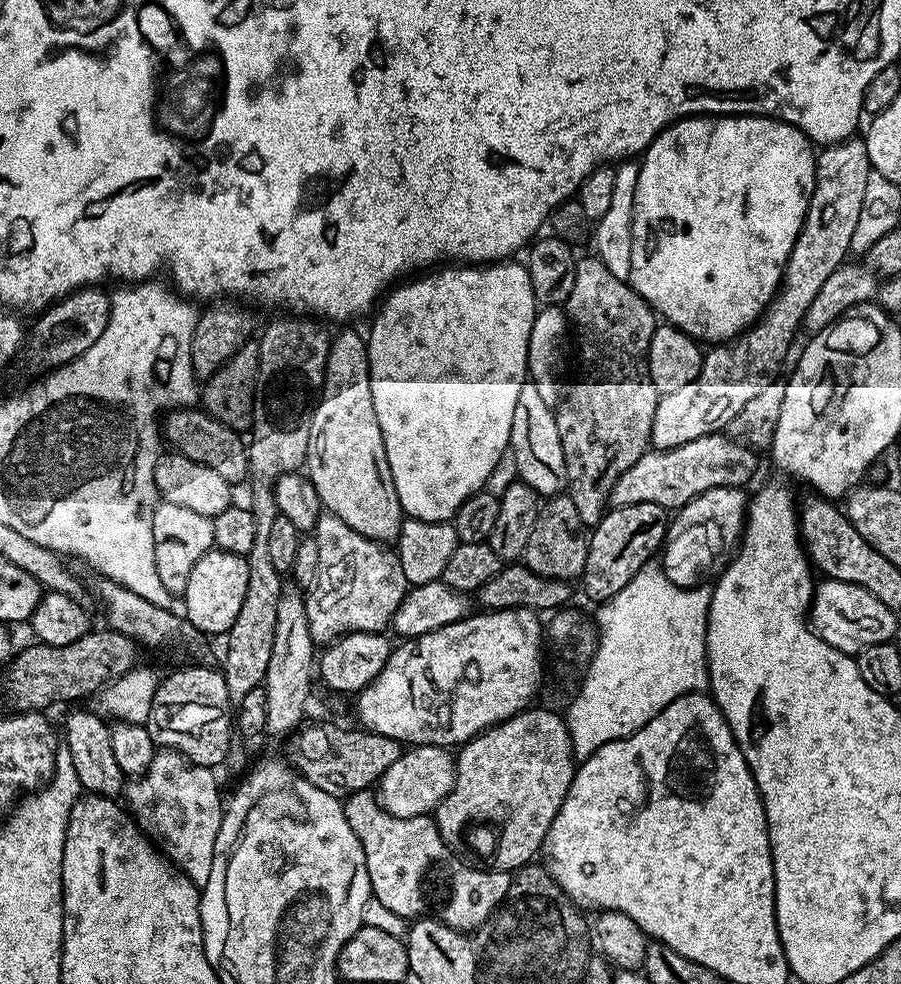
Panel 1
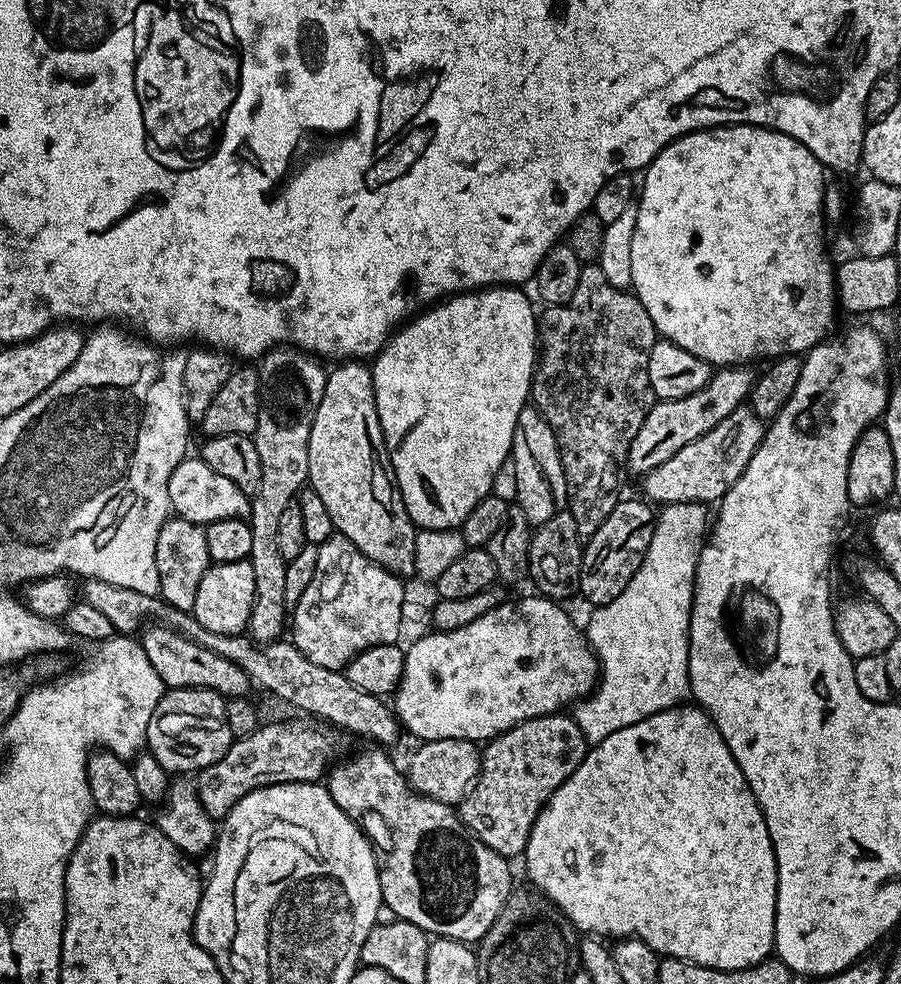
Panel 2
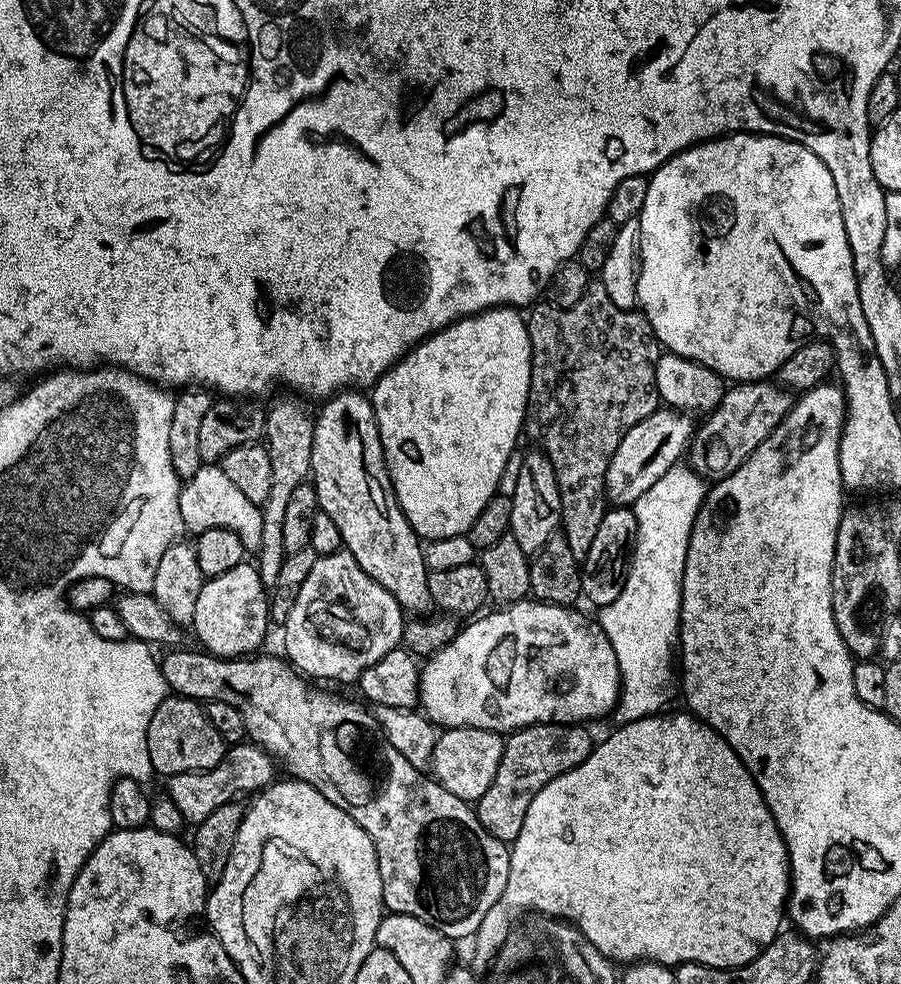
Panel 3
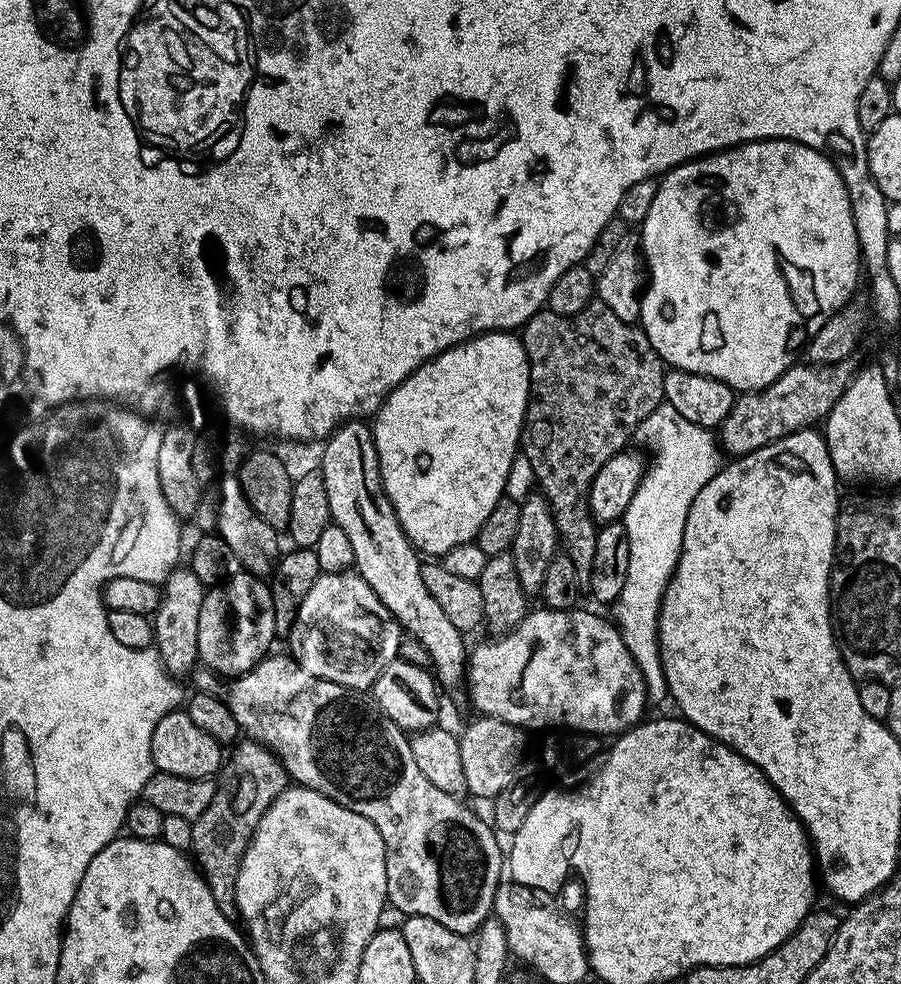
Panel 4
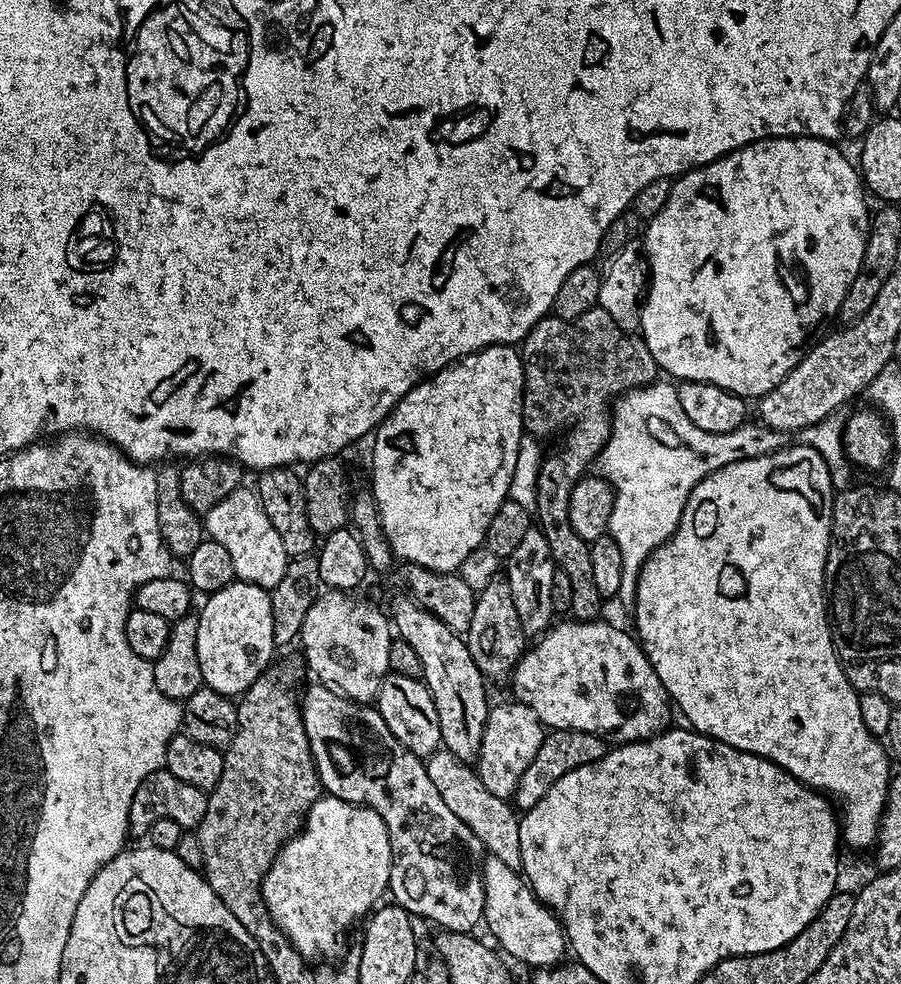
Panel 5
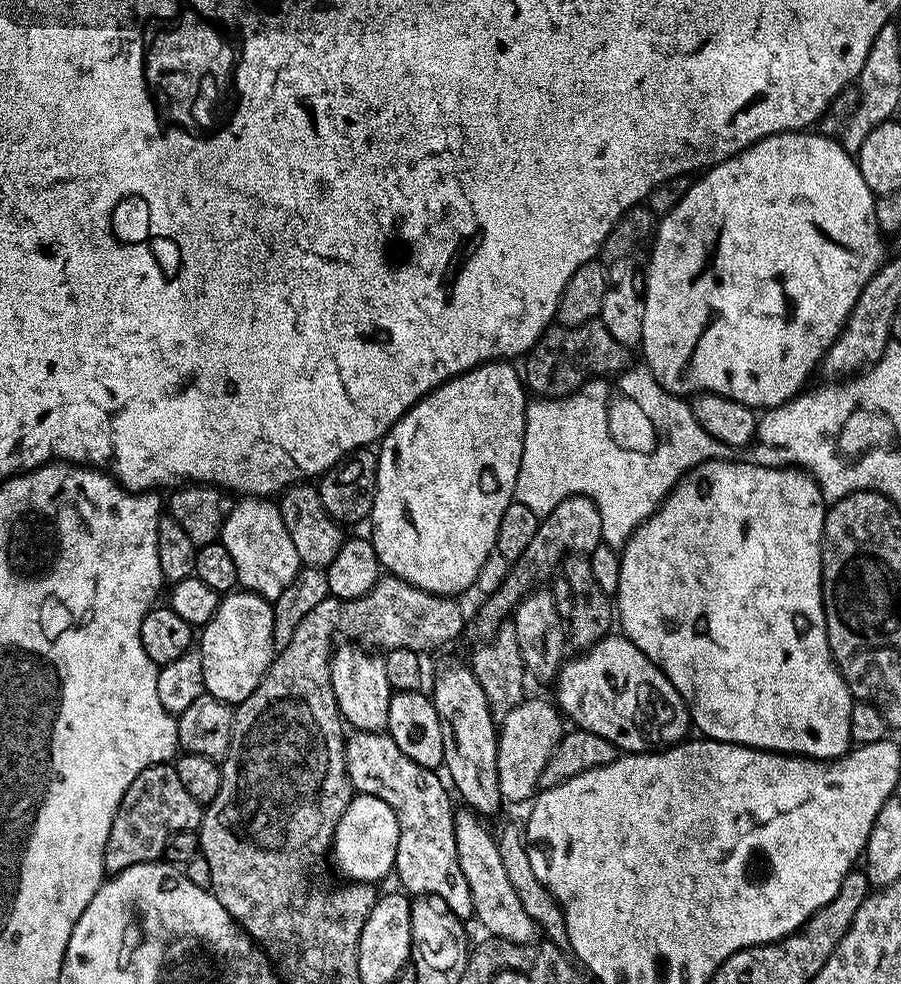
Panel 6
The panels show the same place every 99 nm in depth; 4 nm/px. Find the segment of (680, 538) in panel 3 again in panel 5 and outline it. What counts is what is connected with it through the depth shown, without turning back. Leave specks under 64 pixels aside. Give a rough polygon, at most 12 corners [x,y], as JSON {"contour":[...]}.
{"contour":[[663,379],[625,392],[599,475],[621,601],[694,486],[782,447],[759,422],[710,434]]}

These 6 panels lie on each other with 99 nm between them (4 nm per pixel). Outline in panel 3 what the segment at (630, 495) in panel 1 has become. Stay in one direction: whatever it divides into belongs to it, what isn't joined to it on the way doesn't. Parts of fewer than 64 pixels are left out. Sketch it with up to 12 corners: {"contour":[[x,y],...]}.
{"contour":[[733,383],[695,429],[691,467],[738,470],[780,425],[793,393]]}

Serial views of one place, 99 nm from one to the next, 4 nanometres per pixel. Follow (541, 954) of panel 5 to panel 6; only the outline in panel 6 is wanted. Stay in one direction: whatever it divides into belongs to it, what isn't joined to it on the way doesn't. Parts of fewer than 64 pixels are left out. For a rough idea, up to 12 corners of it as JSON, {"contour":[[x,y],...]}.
{"contour":[[456,812],[458,866],[489,937],[537,935],[502,866],[496,836]]}

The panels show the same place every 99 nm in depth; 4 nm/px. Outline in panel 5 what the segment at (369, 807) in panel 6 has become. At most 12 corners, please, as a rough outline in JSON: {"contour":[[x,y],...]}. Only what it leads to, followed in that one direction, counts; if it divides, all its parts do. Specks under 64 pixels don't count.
{"contour":[[325,795],[264,876],[272,921],[309,962],[388,892],[374,810]]}

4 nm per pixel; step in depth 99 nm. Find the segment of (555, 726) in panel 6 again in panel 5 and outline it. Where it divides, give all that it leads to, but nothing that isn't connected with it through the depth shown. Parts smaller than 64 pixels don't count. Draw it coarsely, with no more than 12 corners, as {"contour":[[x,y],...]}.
{"contour":[[524,704],[489,707],[474,767],[511,801],[544,723]]}

